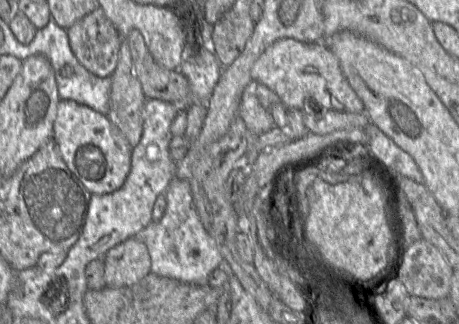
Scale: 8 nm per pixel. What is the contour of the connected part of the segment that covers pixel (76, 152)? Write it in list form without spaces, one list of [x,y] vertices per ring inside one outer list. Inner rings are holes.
[[[61,99],[57,106],[53,138],[63,161],[91,195],[113,193],[125,183],[131,168],[133,148],[106,115],[76,101]]]

